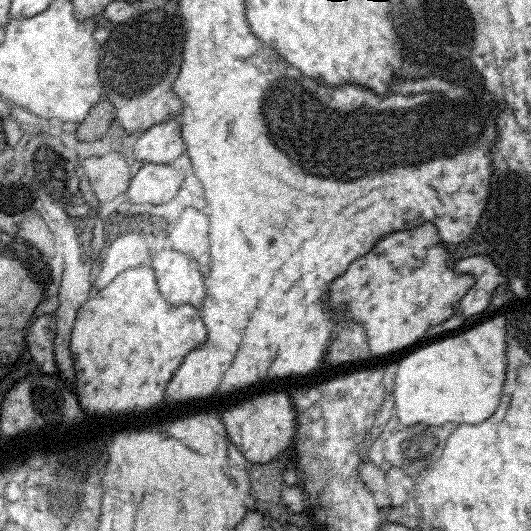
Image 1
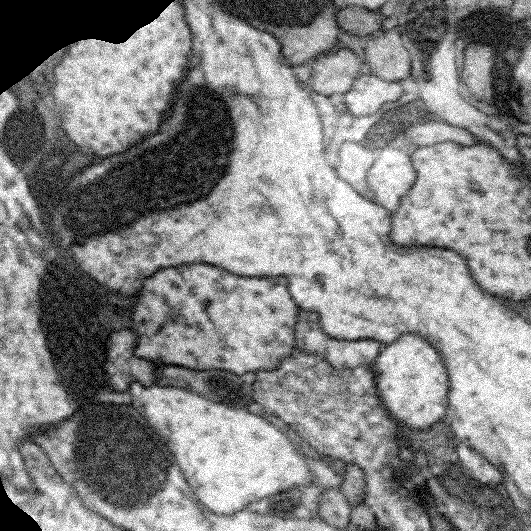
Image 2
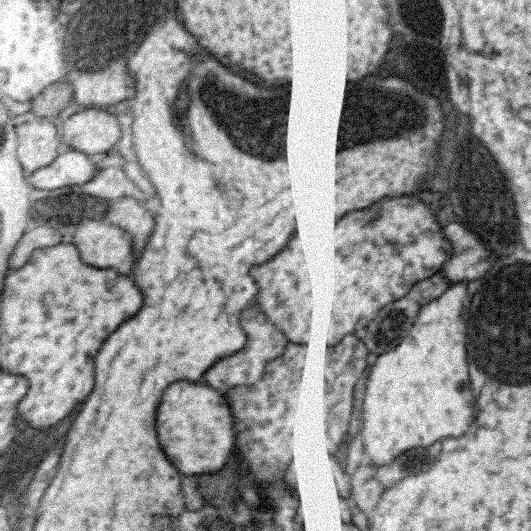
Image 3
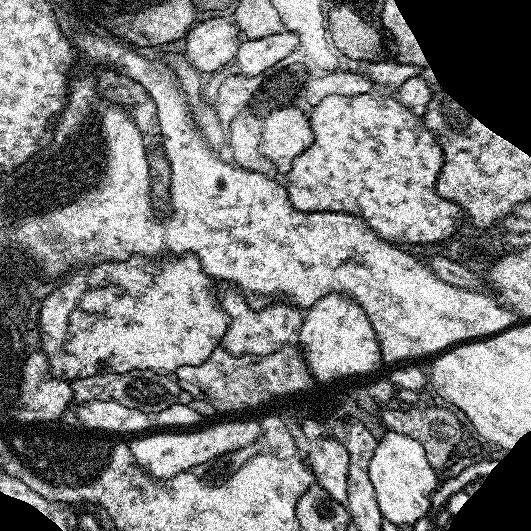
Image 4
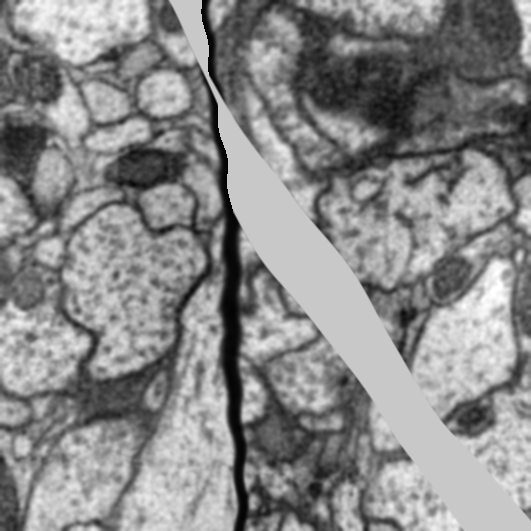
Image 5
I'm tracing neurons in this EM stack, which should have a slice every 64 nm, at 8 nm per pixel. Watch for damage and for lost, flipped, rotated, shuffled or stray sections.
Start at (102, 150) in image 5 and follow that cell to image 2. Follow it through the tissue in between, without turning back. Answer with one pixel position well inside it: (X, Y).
(369, 95)

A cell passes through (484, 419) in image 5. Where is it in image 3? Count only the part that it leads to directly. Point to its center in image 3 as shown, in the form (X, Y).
(421, 460)

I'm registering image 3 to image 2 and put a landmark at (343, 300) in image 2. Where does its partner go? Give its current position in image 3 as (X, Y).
(215, 323)

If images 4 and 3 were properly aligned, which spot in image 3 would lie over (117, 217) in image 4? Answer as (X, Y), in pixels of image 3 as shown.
(275, 189)

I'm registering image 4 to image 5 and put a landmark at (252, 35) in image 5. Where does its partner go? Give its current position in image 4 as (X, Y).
(125, 71)

